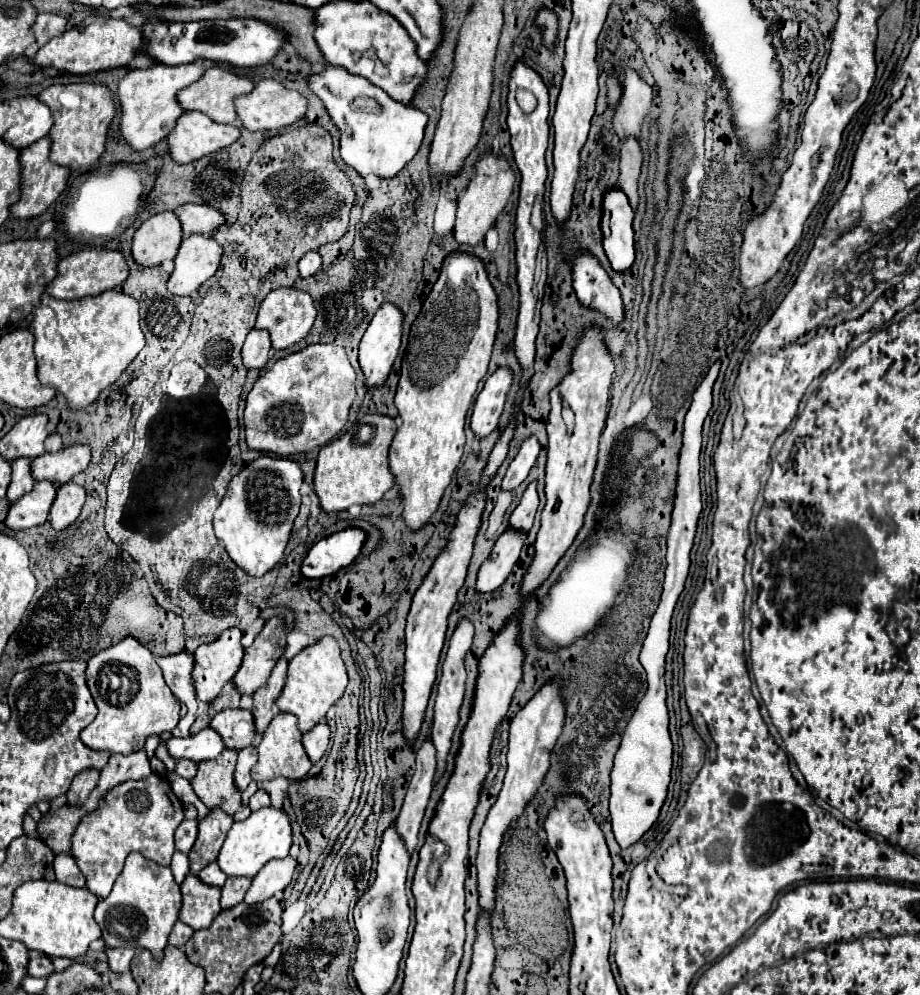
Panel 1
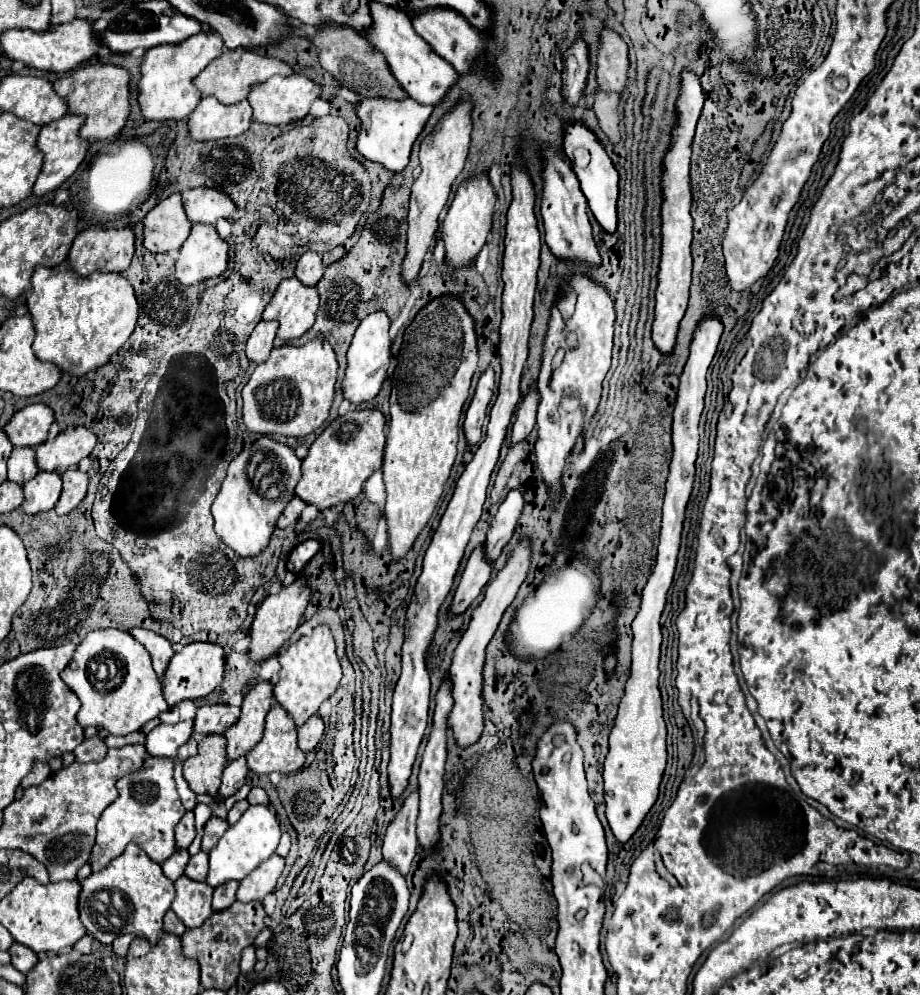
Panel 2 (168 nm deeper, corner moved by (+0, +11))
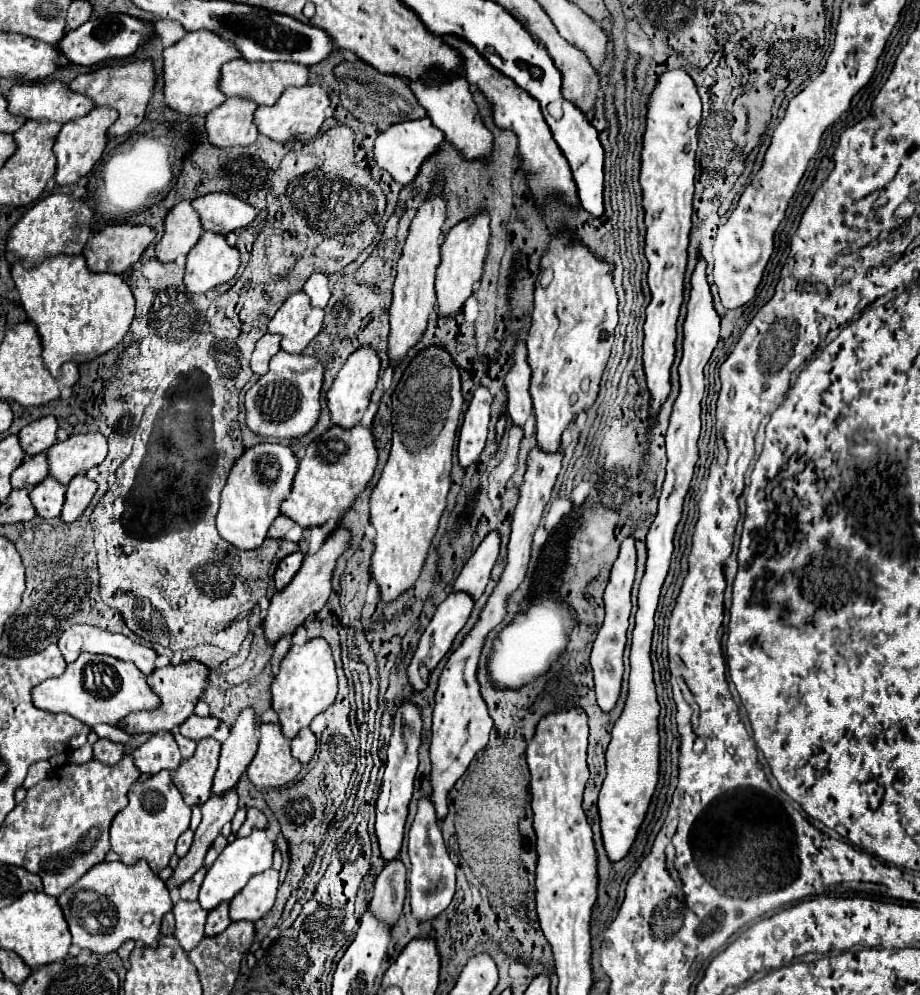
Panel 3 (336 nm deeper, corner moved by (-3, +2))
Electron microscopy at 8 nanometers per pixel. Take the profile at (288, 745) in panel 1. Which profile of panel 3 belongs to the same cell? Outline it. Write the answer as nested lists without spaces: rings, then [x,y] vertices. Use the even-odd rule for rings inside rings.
[[[262,723],[260,725],[260,747],[246,771],[248,779],[256,787],[282,787],[282,785],[292,783],[296,775],[300,773],[300,769],[302,769],[302,763],[292,757],[290,741],[282,735],[282,727],[278,723]]]

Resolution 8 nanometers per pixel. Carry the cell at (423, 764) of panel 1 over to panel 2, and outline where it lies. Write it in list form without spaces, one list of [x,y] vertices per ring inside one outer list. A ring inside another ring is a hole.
[[[417,792],[409,794],[401,812],[387,828],[387,836],[383,842],[383,860],[389,862],[401,876],[407,876],[409,866],[415,858],[417,850],[417,836],[415,836],[415,822],[417,822]]]

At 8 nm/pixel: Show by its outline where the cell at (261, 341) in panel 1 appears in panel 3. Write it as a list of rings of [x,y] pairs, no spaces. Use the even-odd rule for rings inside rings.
[[[266,333],[262,339],[258,339],[252,359],[250,359],[250,367],[256,375],[266,375],[268,373],[268,363],[270,359],[280,351],[280,335],[272,335]]]

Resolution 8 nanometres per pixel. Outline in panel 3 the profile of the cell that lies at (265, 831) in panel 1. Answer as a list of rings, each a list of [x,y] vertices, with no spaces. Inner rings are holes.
[[[252,829],[248,837],[238,837],[234,843],[228,843],[222,855],[214,861],[214,865],[208,869],[202,887],[200,887],[200,905],[206,911],[212,911],[218,903],[230,901],[236,893],[244,889],[248,879],[256,873],[262,873],[272,867],[272,855],[274,855],[274,843],[268,839],[266,829]]]

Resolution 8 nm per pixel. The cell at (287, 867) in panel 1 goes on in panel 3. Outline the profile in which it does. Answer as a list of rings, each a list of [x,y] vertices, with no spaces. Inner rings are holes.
[[[268,869],[260,875],[254,875],[248,881],[248,887],[244,887],[244,891],[240,891],[240,895],[236,895],[236,899],[230,901],[230,919],[258,921],[272,909],[276,891],[278,891],[278,871]]]

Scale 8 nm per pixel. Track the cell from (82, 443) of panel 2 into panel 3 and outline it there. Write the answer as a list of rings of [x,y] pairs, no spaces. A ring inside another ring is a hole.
[[[102,433],[70,435],[70,439],[54,443],[46,451],[50,477],[68,485],[72,477],[86,473],[90,467],[100,465],[106,459],[108,443]]]

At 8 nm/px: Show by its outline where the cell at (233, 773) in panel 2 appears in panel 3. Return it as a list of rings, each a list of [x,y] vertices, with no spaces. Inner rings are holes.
[[[236,787],[228,789],[222,795],[212,795],[202,805],[202,823],[196,829],[194,843],[186,857],[180,859],[180,865],[174,869],[174,877],[166,881],[168,889],[180,887],[184,881],[188,881],[204,863],[206,851],[212,845],[212,841],[220,835],[222,827],[232,821],[234,813],[238,811],[238,793]]]

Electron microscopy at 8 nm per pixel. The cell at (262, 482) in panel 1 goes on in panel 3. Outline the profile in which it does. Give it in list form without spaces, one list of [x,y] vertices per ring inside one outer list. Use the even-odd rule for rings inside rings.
[[[260,443],[244,451],[244,455],[230,469],[228,481],[222,489],[220,511],[216,515],[216,527],[222,539],[242,551],[262,547],[272,521],[280,515],[280,505],[290,497],[294,475],[298,471],[298,459],[280,443]]]

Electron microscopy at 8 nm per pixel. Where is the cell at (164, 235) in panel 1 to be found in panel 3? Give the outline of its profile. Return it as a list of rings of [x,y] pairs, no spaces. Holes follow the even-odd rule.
[[[180,201],[164,219],[164,235],[156,243],[156,257],[162,263],[170,263],[180,255],[188,255],[200,235],[200,217],[192,211],[190,201]]]

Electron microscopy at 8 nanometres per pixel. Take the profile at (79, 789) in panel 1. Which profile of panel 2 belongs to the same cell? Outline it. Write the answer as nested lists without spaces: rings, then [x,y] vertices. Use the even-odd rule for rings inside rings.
[[[99,736],[85,738],[85,742],[81,742],[81,746],[77,746],[77,750],[75,750],[77,762],[103,760],[105,754],[107,754],[107,746],[105,746],[105,740],[99,738]]]

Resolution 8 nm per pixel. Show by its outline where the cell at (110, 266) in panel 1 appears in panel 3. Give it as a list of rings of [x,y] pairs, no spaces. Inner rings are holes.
[[[112,225],[84,245],[84,259],[92,273],[128,271],[152,243],[156,233],[148,225]]]

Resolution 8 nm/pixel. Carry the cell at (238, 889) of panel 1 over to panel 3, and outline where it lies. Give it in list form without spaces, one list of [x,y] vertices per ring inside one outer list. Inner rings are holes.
[[[224,901],[220,903],[218,907],[214,907],[212,913],[208,913],[208,921],[206,921],[206,935],[218,935],[222,933],[232,921],[230,921],[230,915],[228,915],[228,909],[230,909],[230,903]]]

